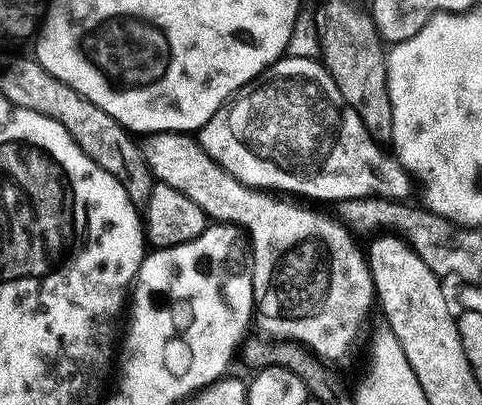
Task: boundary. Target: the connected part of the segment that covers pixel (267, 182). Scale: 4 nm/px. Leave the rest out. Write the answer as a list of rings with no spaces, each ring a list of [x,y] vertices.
[[[282,56],[273,63],[271,70],[268,76],[256,79],[248,89],[219,107],[211,120],[201,127],[201,147],[216,162],[243,184],[256,186],[259,190],[300,196],[305,200],[318,198],[321,202],[340,204],[349,198],[387,198],[391,202],[408,199],[414,182],[409,171],[392,153],[381,151],[384,149],[370,136],[363,120],[359,120],[347,100],[343,100],[335,80],[320,61]]]

